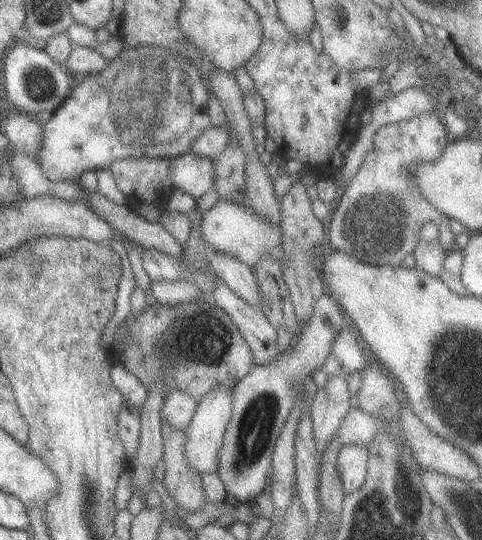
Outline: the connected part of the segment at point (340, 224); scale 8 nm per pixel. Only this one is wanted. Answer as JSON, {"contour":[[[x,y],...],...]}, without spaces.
{"contour":[[[422,112],[408,120],[384,124],[375,132],[373,145],[360,162],[360,166],[333,205],[333,216],[328,226],[328,241],[326,245],[332,250],[342,251],[356,257],[360,262],[372,265],[402,265],[402,259],[410,255],[415,242],[420,238],[419,230],[422,224],[432,222],[436,226],[439,245],[446,251],[454,248],[454,234],[449,229],[450,220],[430,206],[417,191],[413,184],[413,170],[416,165],[426,161],[431,163],[448,143],[444,125],[437,119],[435,112]]]}

